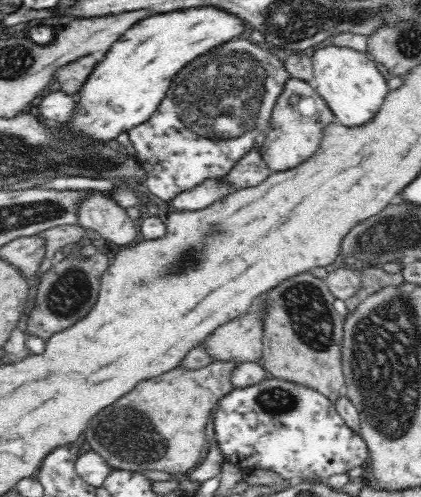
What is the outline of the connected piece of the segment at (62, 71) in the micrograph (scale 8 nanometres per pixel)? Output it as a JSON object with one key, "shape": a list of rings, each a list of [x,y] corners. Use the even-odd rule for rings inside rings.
{"shape":[[[92,55],[77,58],[75,62],[69,62],[65,66],[61,66],[55,72],[56,81],[59,83],[60,90],[67,95],[77,95],[77,92],[83,88],[85,80],[89,78],[89,74],[93,72],[93,68],[98,63],[97,58]]]}

